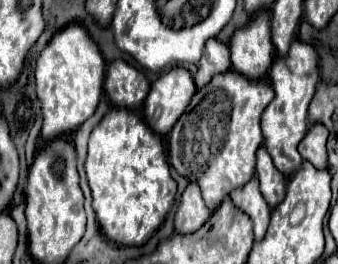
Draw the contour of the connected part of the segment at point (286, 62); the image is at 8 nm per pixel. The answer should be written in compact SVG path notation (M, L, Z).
M294 39L288 55L276 55L276 59L272 61L272 67L268 71L268 79L270 79L270 85L274 87L276 97L262 115L264 145L266 145L274 165L286 177L290 177L292 171L296 171L296 167L300 167L300 163L302 163L302 157L298 153L298 143L306 135L308 105L310 105L312 95L314 95L314 87L320 79L316 67L318 67L318 55L316 55L314 47L300 41L300 39Z

